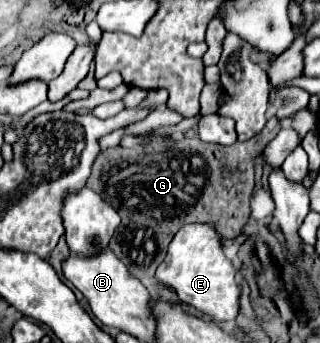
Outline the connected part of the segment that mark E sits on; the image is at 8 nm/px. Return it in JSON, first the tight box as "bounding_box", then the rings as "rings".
{"bounding_box":[155,223,239,323],"rings":[[[195,223],[181,227],[173,237],[167,257],[159,265],[155,279],[165,287],[171,287],[177,293],[179,303],[193,307],[215,323],[223,323],[235,319],[239,311],[239,289],[235,273],[237,271],[233,263],[223,255],[221,239],[217,237],[215,229],[211,225]]]}

